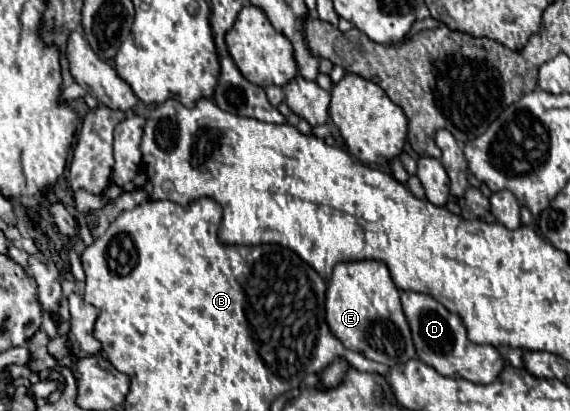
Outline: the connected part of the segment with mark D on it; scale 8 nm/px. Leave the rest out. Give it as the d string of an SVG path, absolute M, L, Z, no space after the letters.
M400 290L400 298L408 324L412 328L412 338L414 338L418 358L422 362L428 362L428 366L436 368L436 372L448 378L464 378L474 384L490 384L500 376L504 368L504 358L500 356L500 352L494 346L480 346L470 342L466 334L466 326L458 314L446 310L430 294Z

